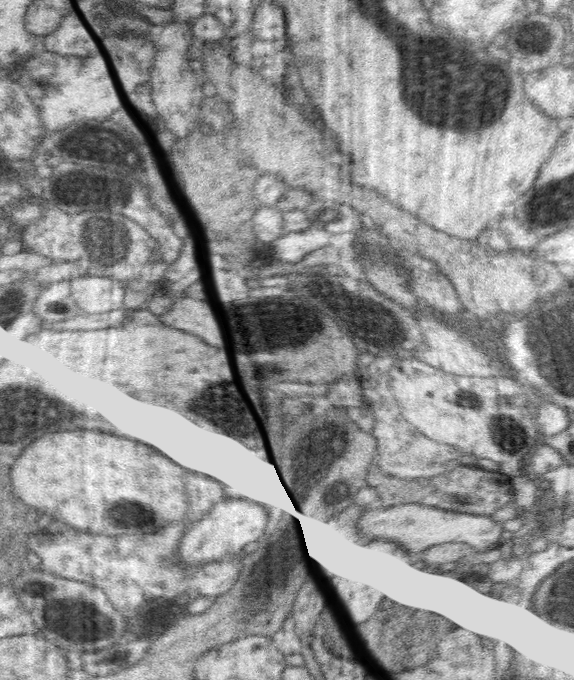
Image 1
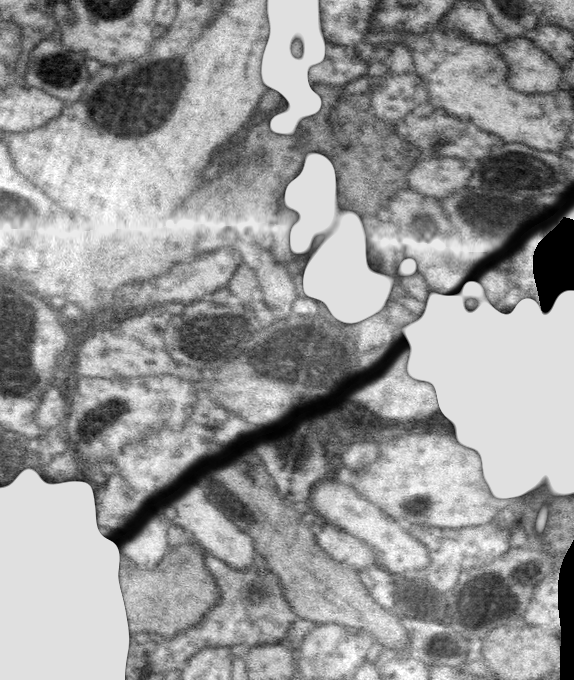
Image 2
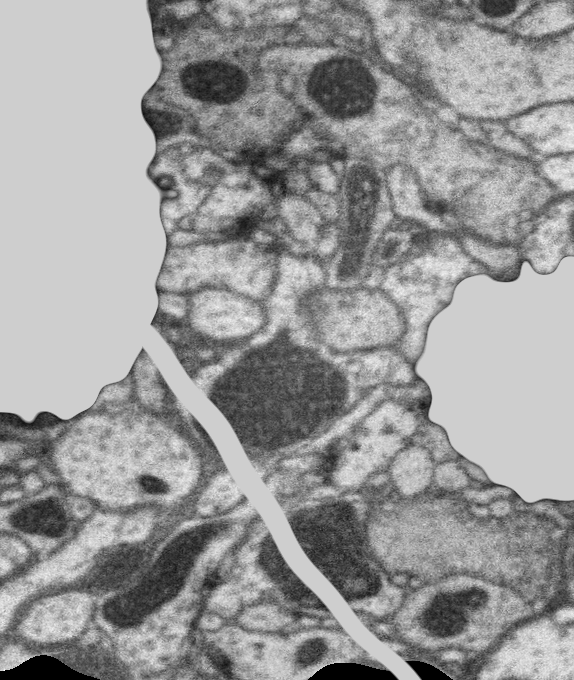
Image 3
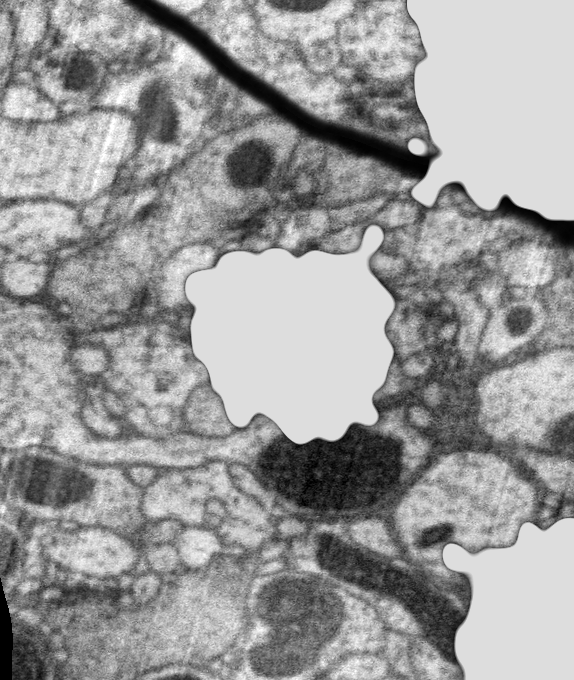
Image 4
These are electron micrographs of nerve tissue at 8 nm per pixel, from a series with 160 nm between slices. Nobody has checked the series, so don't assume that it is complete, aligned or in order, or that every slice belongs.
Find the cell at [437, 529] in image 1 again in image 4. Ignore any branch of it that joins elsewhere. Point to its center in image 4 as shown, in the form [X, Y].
[98, 552]

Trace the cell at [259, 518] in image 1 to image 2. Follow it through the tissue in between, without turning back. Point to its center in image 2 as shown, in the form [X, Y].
[340, 505]

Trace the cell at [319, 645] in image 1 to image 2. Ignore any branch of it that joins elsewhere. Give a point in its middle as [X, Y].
[208, 672]

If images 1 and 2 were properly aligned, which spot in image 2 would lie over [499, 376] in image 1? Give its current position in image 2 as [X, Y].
[84, 371]

